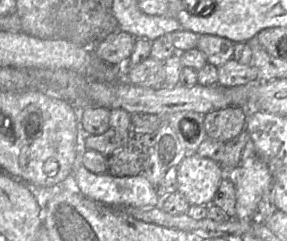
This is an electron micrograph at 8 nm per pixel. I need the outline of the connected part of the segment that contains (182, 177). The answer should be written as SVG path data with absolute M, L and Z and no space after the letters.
M189 153L177 166L177 191L190 205L208 206L224 177L226 171L219 163Z

